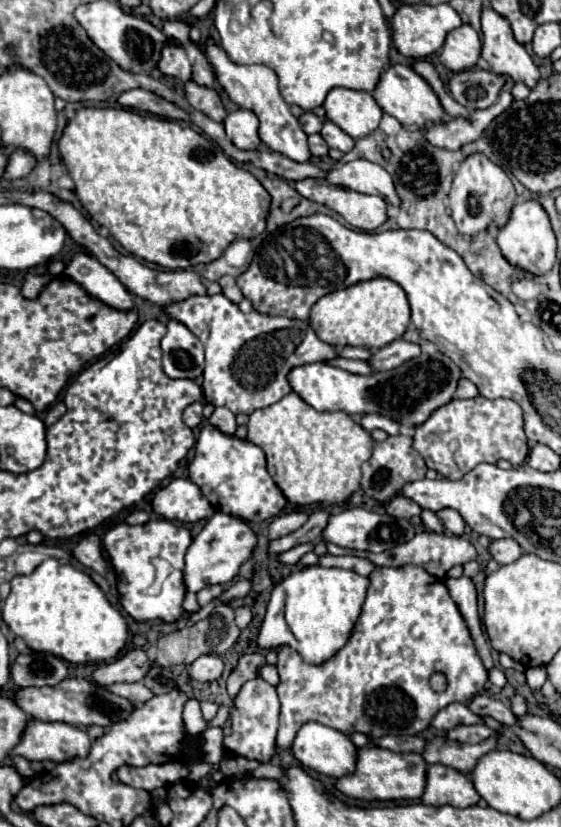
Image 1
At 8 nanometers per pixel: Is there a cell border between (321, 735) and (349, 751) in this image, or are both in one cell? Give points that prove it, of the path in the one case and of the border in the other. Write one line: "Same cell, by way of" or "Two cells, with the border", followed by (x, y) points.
Same cell, by way of (337, 736)

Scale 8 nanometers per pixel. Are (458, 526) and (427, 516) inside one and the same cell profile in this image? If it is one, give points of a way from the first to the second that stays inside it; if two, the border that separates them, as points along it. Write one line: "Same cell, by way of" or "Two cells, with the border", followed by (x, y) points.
Two cells, with the border (436, 512), (438, 519), (440, 519), (440, 521), (443, 523), (443, 526), (445, 527), (446, 533)

